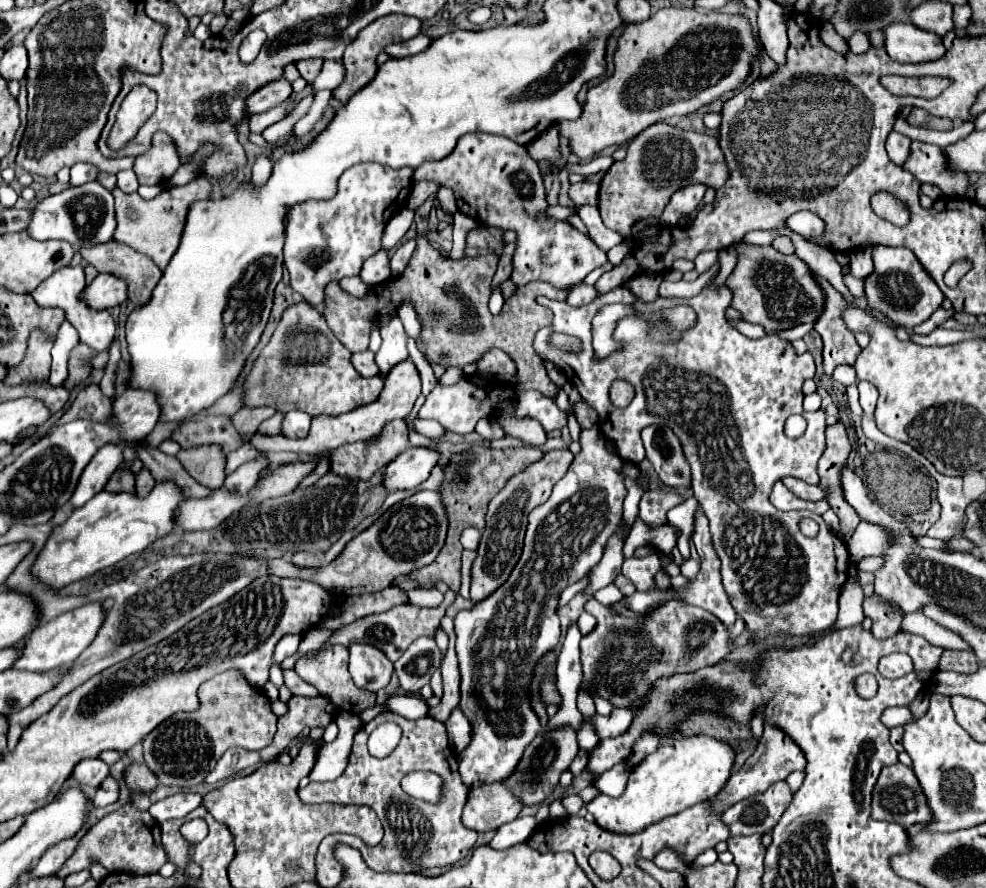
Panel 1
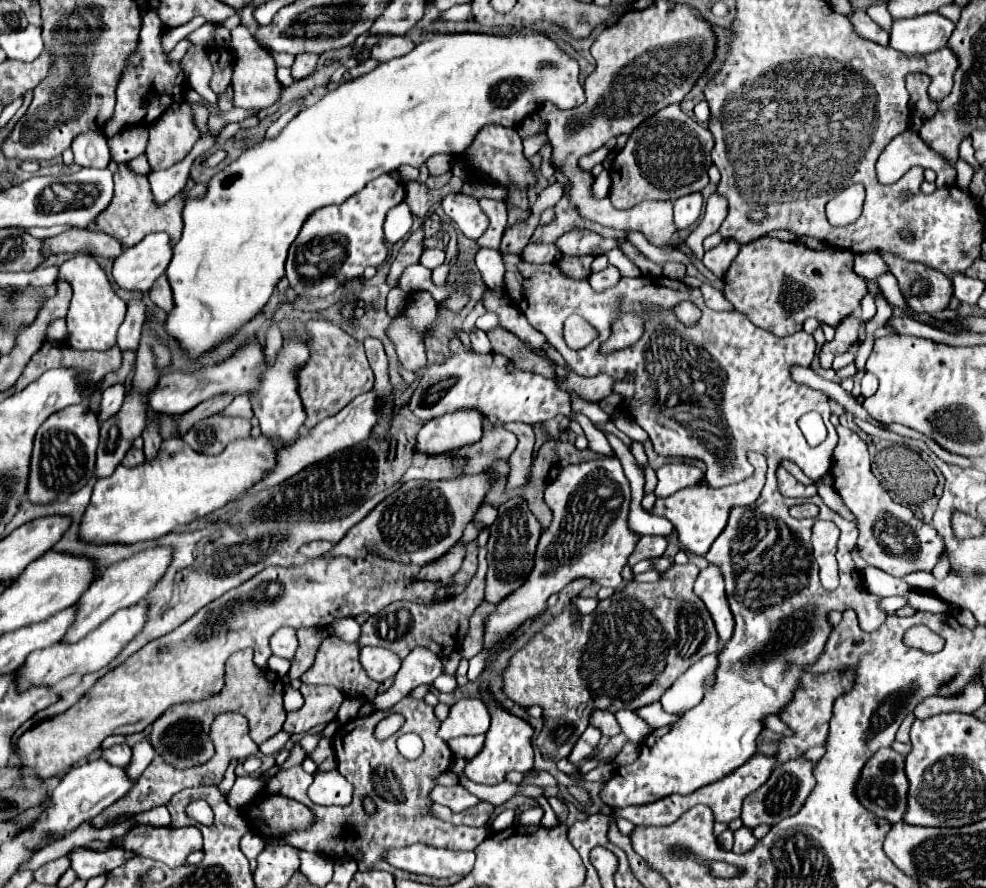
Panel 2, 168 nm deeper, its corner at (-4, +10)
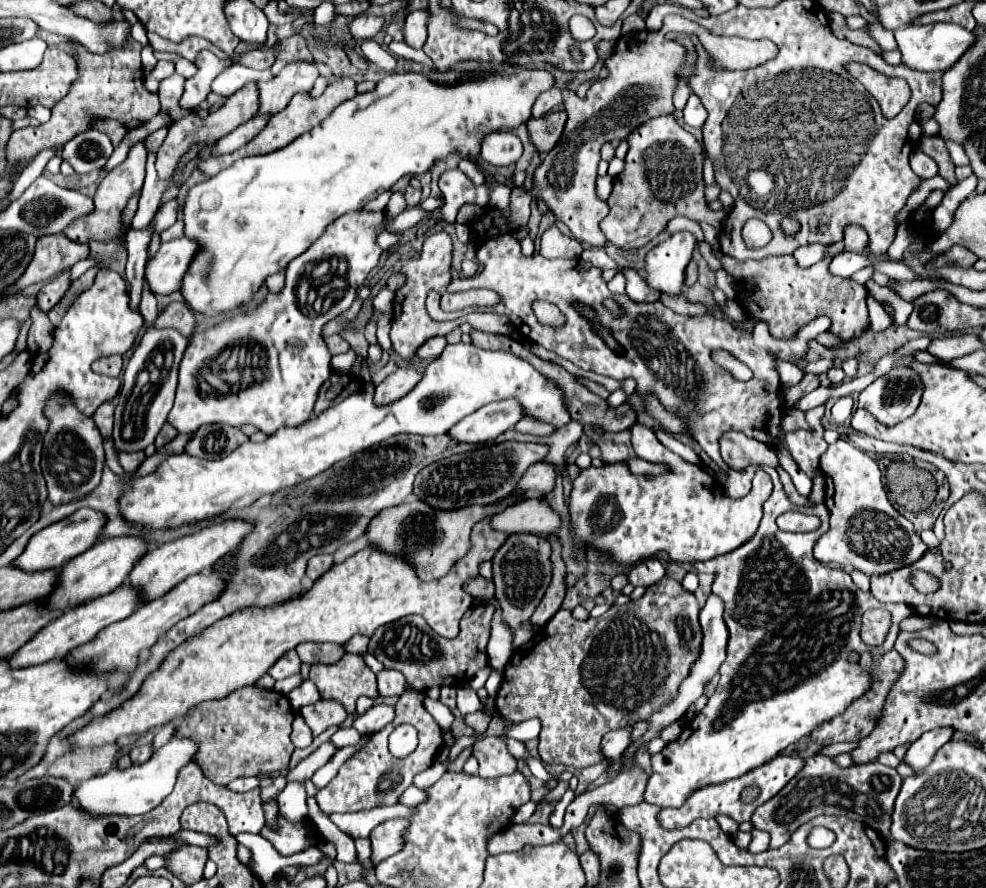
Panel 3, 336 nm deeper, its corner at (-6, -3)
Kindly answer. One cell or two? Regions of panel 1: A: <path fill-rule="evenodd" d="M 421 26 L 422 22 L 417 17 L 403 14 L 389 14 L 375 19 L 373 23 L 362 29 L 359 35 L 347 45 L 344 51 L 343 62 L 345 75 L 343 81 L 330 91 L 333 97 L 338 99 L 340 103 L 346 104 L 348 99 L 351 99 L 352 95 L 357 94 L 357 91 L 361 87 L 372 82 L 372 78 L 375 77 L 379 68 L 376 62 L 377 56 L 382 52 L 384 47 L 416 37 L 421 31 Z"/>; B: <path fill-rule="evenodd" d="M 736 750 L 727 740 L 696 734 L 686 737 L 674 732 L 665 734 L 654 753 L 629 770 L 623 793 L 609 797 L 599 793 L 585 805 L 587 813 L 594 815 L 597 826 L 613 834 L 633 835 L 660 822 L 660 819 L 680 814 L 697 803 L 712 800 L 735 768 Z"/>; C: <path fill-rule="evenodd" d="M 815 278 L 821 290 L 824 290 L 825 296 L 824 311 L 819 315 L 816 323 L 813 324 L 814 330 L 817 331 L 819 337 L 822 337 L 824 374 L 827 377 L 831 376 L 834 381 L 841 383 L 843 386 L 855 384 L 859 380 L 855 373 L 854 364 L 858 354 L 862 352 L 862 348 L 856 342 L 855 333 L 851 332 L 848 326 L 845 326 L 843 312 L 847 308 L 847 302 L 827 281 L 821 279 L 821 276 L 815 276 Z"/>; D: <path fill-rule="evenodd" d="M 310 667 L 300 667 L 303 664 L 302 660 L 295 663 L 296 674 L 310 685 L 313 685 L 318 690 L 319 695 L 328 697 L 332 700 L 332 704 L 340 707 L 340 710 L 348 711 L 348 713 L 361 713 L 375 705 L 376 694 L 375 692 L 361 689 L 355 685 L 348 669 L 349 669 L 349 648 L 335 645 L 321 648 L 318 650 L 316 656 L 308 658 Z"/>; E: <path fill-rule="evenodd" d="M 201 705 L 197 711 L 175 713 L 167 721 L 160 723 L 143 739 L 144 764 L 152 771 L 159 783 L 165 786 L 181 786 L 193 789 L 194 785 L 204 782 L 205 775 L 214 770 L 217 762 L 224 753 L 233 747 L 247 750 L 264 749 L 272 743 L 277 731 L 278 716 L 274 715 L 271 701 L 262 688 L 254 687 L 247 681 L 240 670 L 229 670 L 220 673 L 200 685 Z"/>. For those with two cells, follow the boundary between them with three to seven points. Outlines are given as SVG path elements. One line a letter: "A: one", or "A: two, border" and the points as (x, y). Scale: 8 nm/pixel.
A: one
B: one
C: two, border (853, 366), (842, 363), (831, 372), (831, 376)
D: one
E: one

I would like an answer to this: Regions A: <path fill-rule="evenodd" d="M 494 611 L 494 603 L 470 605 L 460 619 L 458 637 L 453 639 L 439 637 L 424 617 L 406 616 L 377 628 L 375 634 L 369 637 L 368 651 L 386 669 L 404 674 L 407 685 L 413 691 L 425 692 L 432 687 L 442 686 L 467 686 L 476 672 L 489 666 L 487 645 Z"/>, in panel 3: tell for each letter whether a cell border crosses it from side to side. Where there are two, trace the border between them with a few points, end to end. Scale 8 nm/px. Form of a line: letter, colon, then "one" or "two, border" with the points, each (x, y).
A: one

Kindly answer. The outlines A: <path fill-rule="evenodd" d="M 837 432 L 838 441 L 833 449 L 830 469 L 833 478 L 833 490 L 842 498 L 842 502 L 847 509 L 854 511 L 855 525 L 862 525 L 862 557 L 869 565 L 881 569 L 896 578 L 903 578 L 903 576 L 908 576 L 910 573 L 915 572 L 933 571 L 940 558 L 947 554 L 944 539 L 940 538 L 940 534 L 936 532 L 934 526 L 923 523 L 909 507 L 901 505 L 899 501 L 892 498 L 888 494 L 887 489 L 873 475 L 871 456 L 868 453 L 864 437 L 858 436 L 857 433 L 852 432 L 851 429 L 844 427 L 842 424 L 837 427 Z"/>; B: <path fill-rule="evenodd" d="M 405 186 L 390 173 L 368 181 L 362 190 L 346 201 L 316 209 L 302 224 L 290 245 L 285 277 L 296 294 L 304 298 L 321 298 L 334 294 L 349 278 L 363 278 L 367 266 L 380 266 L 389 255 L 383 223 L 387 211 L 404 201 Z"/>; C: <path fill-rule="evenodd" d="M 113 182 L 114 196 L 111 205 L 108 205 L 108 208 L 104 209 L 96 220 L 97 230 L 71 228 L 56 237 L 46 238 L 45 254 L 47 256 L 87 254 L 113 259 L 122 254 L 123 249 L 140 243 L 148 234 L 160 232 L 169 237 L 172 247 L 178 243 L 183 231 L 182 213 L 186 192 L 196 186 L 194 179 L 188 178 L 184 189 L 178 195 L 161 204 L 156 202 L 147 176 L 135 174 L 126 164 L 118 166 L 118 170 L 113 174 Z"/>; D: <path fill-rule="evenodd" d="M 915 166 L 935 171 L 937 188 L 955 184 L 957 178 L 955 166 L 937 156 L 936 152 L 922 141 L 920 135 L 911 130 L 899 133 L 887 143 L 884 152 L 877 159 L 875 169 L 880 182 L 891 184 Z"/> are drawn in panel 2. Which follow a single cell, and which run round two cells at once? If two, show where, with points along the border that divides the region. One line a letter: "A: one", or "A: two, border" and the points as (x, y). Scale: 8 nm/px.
A: one
B: one
C: two, border (97, 230), (100, 229), (111, 234), (125, 247)
D: one

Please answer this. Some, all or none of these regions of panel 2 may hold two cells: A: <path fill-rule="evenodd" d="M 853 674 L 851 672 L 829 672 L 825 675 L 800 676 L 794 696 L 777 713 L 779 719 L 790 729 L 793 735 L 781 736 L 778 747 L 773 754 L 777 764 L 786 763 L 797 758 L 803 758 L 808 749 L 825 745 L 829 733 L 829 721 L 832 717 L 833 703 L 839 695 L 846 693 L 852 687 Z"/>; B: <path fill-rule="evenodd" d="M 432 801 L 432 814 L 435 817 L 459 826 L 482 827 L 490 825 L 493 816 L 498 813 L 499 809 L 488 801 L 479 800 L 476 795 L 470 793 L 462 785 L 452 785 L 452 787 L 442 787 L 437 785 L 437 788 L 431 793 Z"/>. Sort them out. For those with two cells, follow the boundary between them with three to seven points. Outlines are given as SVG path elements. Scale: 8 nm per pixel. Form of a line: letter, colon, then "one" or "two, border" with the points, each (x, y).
A: one
B: two, border (479, 801), (458, 811), (452, 810), (444, 804), (435, 804)

